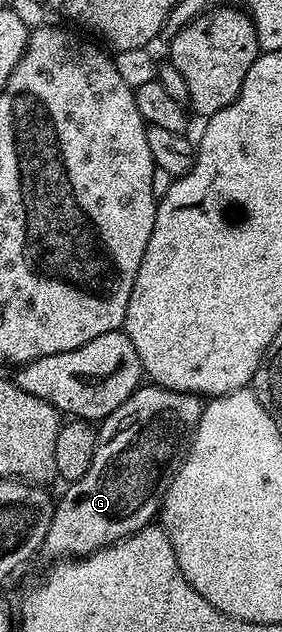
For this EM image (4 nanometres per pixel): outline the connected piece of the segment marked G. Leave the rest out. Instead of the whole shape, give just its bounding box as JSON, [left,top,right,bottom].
[43,385,202,557]

